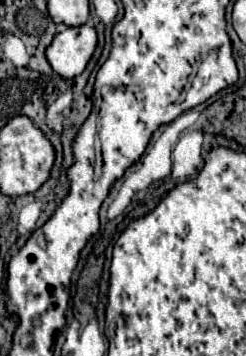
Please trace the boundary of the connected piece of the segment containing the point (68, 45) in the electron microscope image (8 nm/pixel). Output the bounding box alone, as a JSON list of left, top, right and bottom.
[47,25,97,79]

